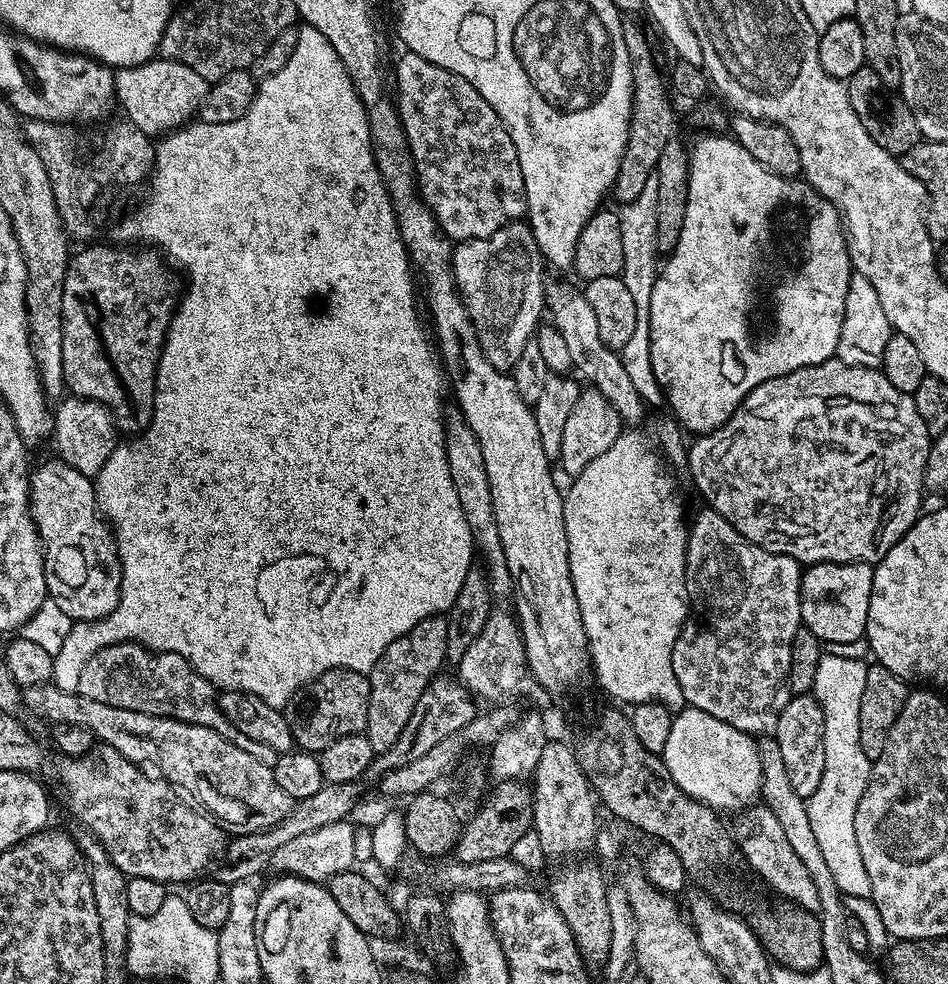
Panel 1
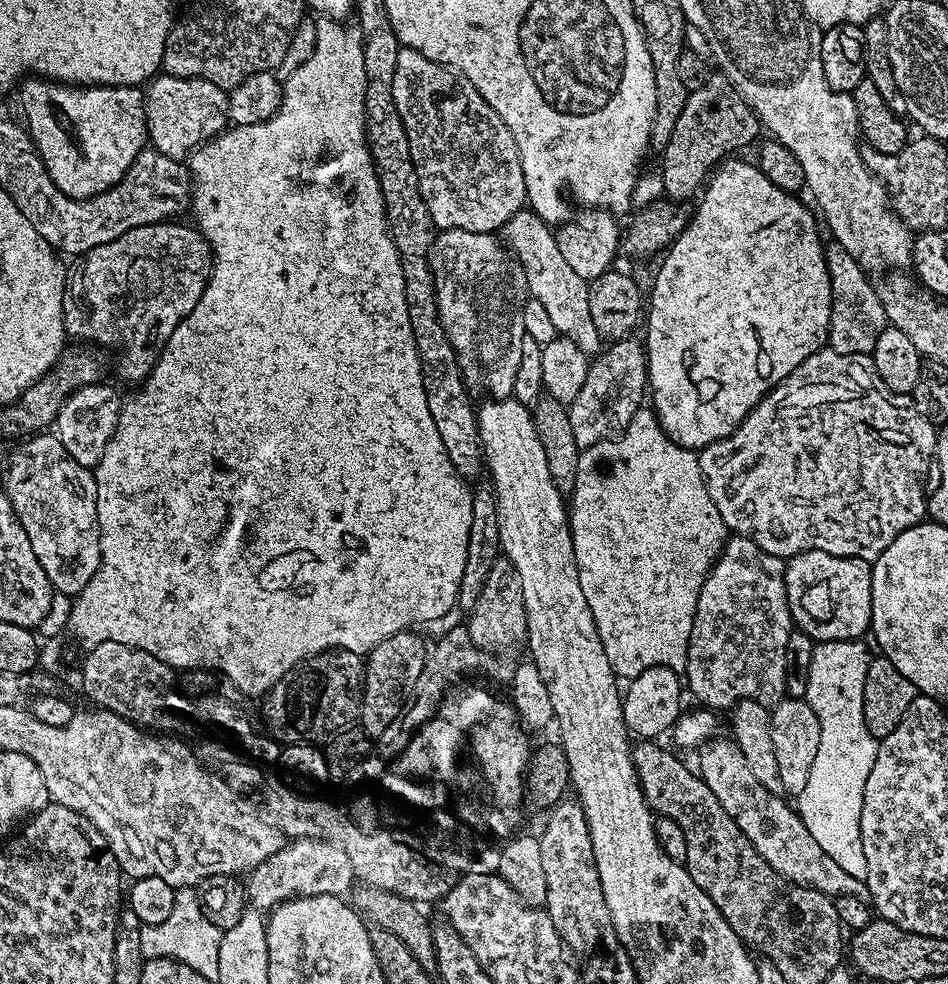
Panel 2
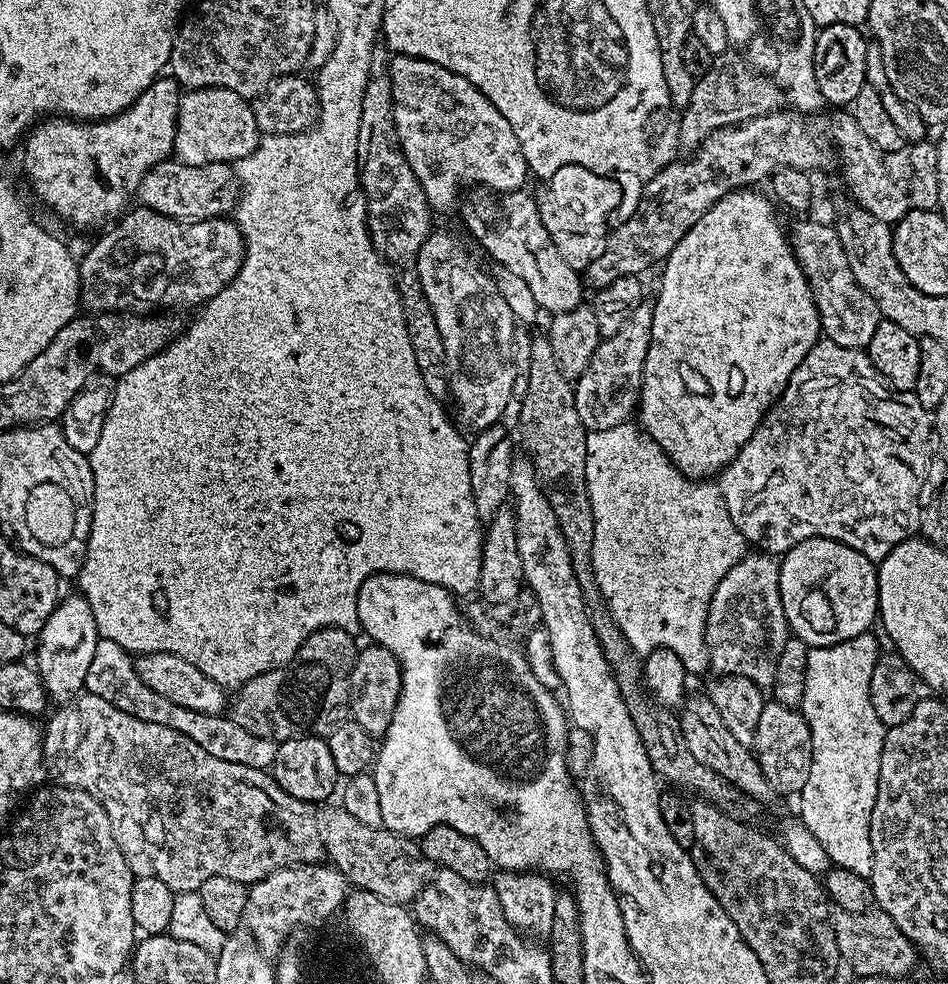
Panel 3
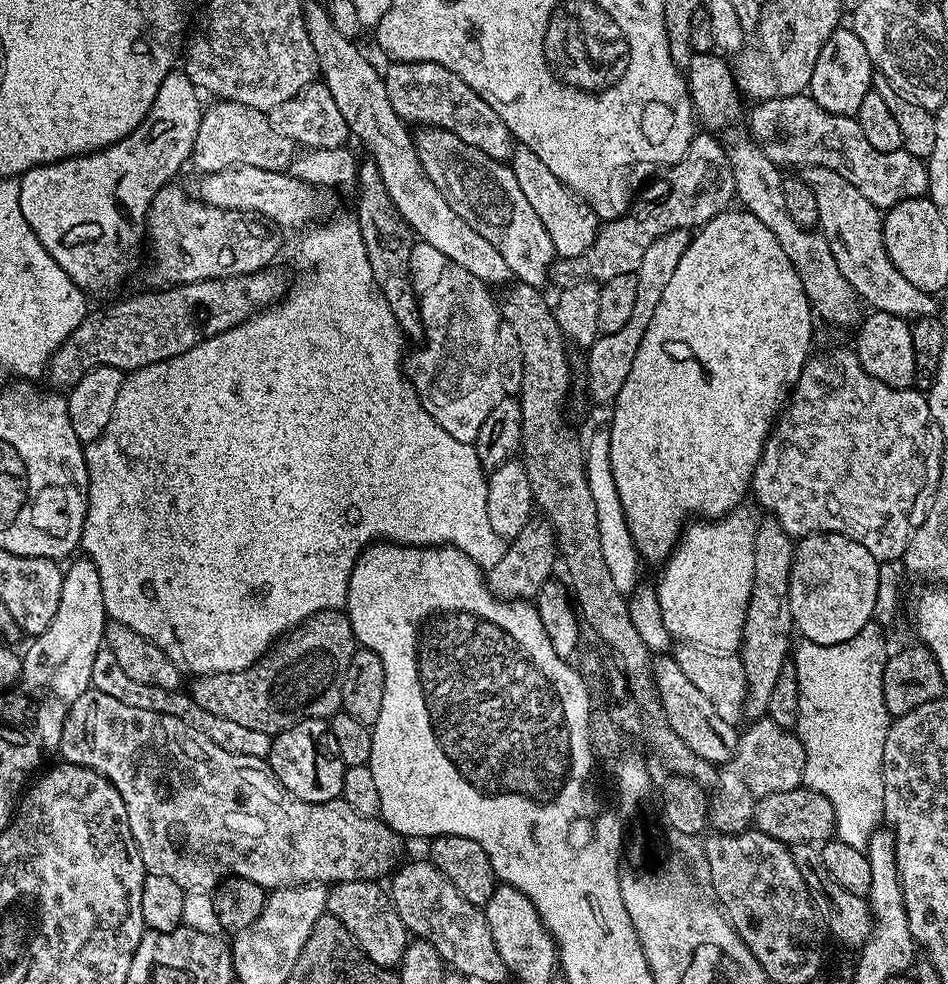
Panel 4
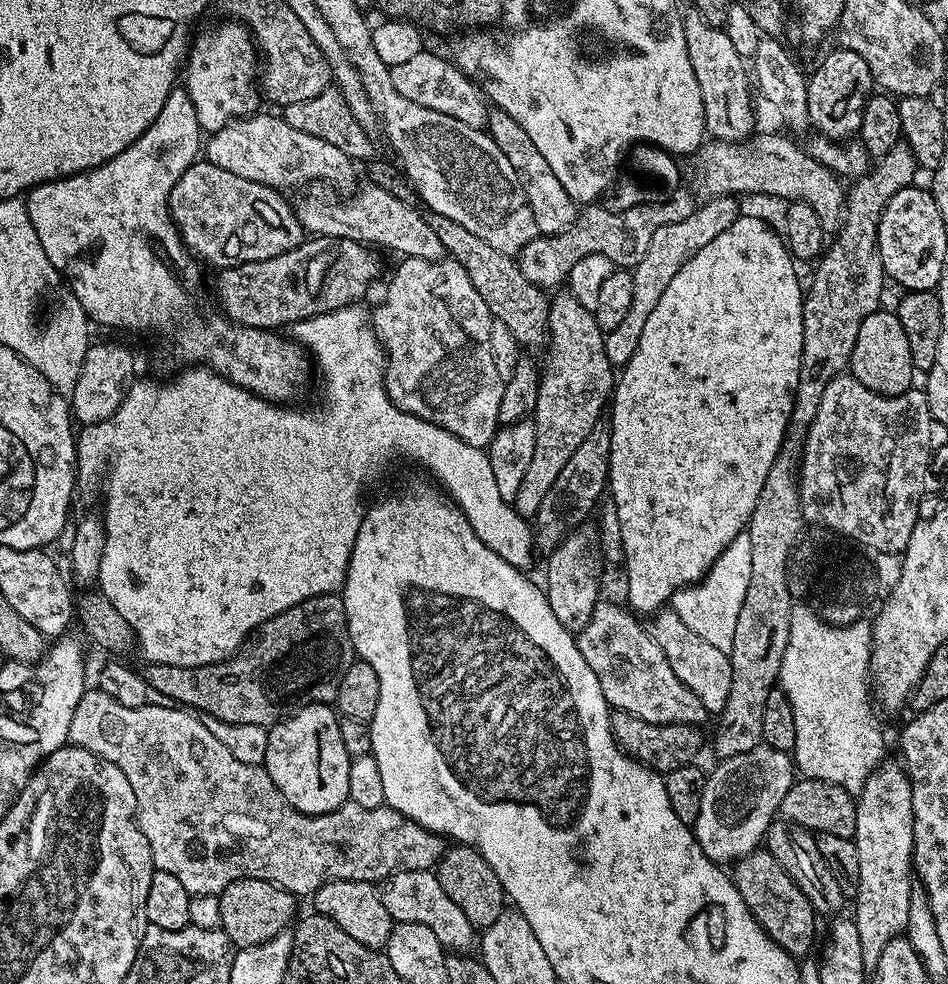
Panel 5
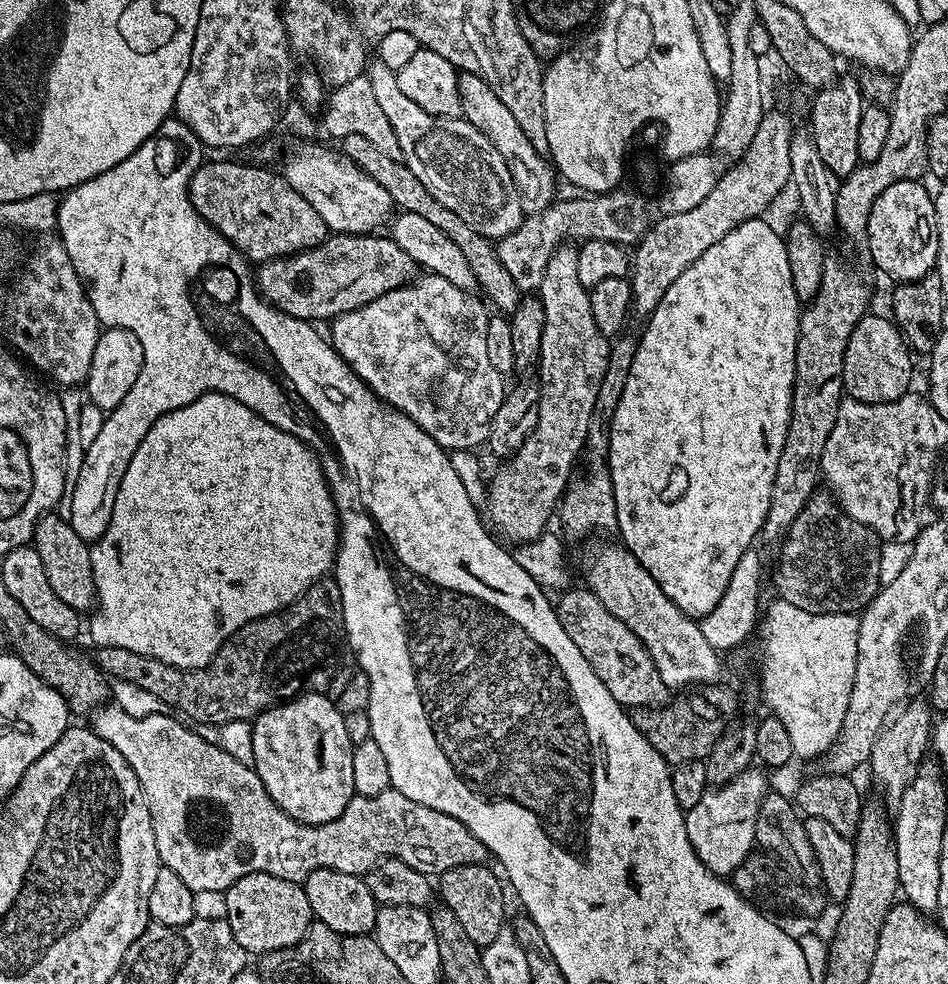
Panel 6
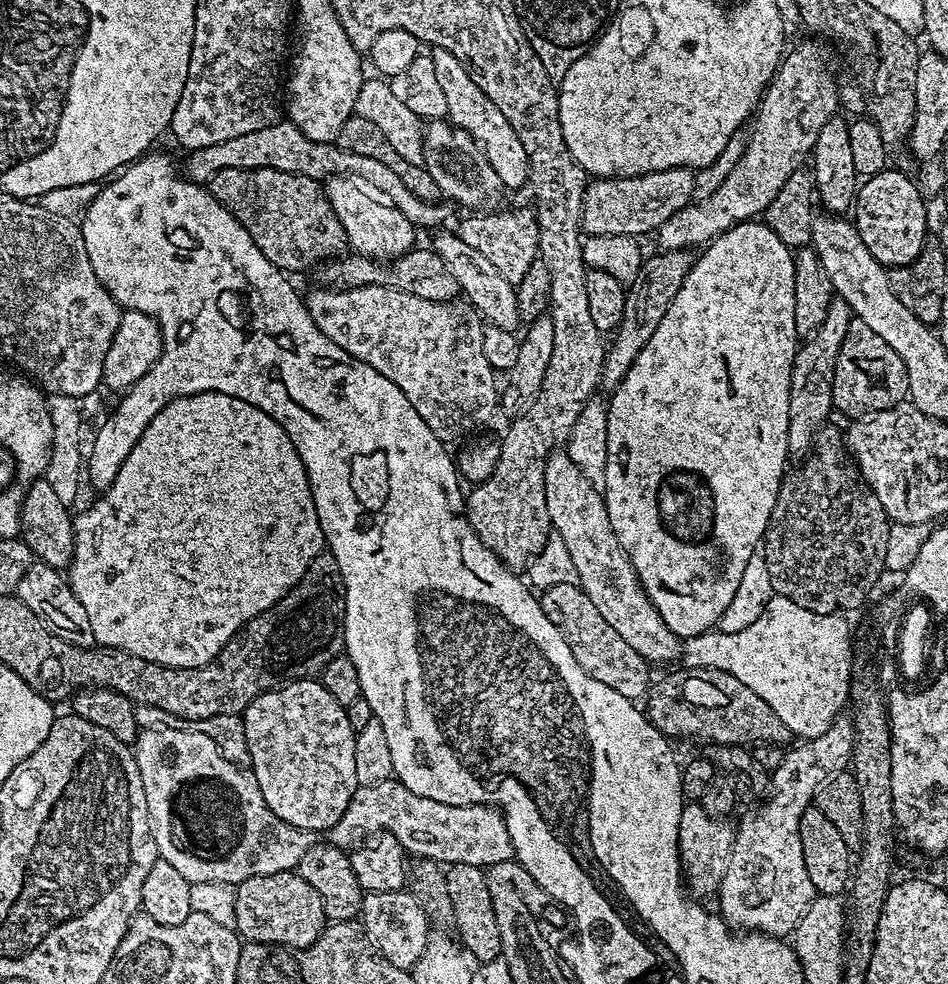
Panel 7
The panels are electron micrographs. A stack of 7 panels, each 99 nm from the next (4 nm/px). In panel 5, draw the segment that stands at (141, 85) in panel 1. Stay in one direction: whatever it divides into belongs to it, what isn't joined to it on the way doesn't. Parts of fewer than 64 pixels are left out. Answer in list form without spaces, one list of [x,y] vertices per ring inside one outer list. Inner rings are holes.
[[[253,114],[242,120],[232,120],[226,127],[211,133],[206,140],[206,158],[230,174],[250,178],[250,182],[265,184],[277,190],[296,188],[299,184],[308,184],[311,180],[329,180],[340,184],[352,176],[353,161],[349,160],[338,146],[314,138],[302,130],[294,130],[283,115],[260,116]]]

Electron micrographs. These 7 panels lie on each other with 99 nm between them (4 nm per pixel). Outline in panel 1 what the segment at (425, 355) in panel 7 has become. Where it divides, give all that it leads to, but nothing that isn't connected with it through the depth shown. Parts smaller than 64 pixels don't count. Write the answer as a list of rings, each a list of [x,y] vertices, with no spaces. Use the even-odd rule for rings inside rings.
[[[513,222],[494,234],[457,243],[452,250],[452,278],[476,332],[482,354],[500,372],[511,373],[522,346],[533,339],[546,312],[546,265],[527,223]]]

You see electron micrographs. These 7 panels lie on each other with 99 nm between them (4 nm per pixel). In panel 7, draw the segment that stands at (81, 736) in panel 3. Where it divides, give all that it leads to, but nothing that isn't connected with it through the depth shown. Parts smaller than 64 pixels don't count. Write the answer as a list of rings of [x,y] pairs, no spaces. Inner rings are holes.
[[[163,726],[145,728],[137,735],[134,755],[138,762],[138,774],[142,774],[142,786],[146,790],[148,817],[152,823],[152,837],[156,843],[159,859],[170,862],[170,866],[174,866],[174,870],[178,870],[178,874],[182,874],[182,878],[186,878],[189,884],[230,884],[235,886],[241,884],[246,878],[299,869],[302,854],[306,854],[306,850],[310,850],[310,846],[314,843],[313,833],[303,832],[301,828],[295,828],[282,822],[282,818],[278,818],[278,814],[274,814],[274,810],[270,810],[270,806],[266,806],[266,798],[262,798],[262,790],[258,790],[258,782],[251,771],[226,762],[226,758],[222,758],[216,743],[210,738],[206,738],[206,734],[198,734],[190,730],[170,730]],[[395,778],[357,787],[346,806],[346,814],[330,830],[330,842],[335,848],[352,850],[378,832],[389,832],[398,838],[405,853],[434,860],[441,866],[465,864],[486,870],[491,864],[514,856],[504,813],[499,808],[491,804],[450,806],[434,802],[434,798],[422,798],[422,794],[406,790]]]

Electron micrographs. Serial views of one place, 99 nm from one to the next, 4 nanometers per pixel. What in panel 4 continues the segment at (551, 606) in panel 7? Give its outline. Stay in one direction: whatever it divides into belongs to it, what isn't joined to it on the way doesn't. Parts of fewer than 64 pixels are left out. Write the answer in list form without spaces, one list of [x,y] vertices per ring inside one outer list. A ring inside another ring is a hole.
[[[668,658],[664,669],[655,673],[654,679],[662,715],[670,730],[674,730],[674,734],[678,734],[678,738],[682,738],[682,742],[686,742],[686,746],[690,746],[690,750],[698,754],[698,758],[717,766],[724,765],[736,749],[737,729],[726,723],[718,715],[718,710],[714,710],[714,705],[702,695],[702,690],[698,690],[698,686],[694,686],[694,682],[690,682],[690,678],[682,674],[675,658]]]

